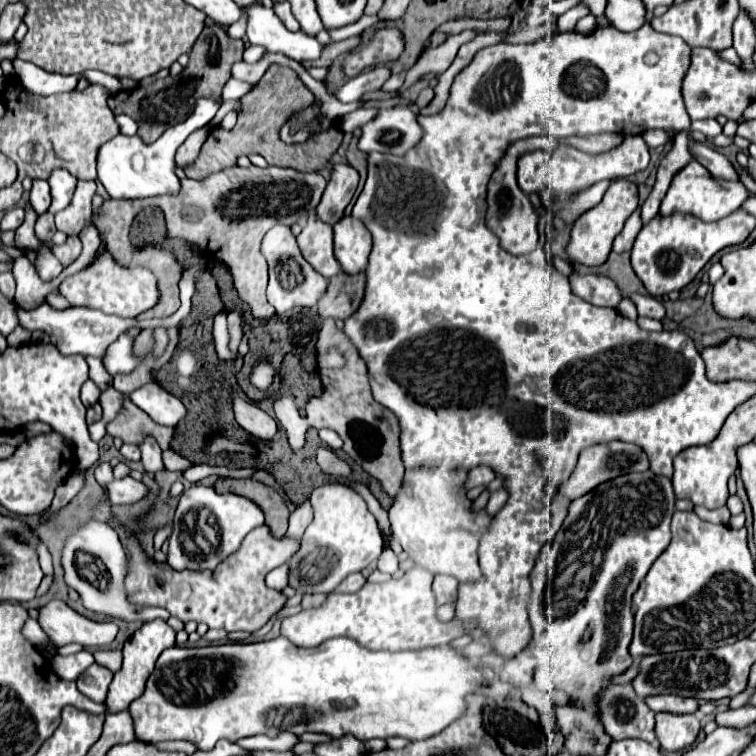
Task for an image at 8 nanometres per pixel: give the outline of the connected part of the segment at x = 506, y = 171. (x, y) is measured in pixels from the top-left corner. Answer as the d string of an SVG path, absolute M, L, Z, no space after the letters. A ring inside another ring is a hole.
M547 136L511 142L511 146L507 146L503 158L499 160L499 164L491 176L489 192L487 192L487 202L489 202L487 226L499 236L501 246L509 254L529 254L539 246L539 216L535 214L527 194L519 188L517 178L515 178L515 170L517 170L517 160L521 154L525 154L529 150L537 150L537 148L547 148L547 144L549 144Z

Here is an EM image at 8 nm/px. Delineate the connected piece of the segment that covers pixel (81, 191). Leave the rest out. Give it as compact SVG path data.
M78 180L73 202L63 210L55 214L57 230L65 234L79 234L87 222L91 222L91 200L95 196L95 181Z

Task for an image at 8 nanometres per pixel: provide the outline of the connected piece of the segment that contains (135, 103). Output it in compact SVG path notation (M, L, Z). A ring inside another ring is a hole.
M211 24L197 38L195 46L189 52L189 66L183 68L179 76L167 76L165 80L157 80L149 88L135 88L131 92L121 92L109 96L109 106L115 114L131 116L139 126L139 136L143 142L155 142L171 124L181 122L189 114L189 106L193 106L195 98L219 98L225 82L231 78L231 66L243 59L244 42L231 40L223 26Z

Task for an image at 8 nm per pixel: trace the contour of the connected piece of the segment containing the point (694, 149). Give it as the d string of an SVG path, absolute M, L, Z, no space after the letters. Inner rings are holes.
M689 144L691 154L703 164L707 166L707 170L715 176L715 178L723 178L723 180L739 180L737 168L729 162L727 156L723 156L721 152L705 146L705 144Z

